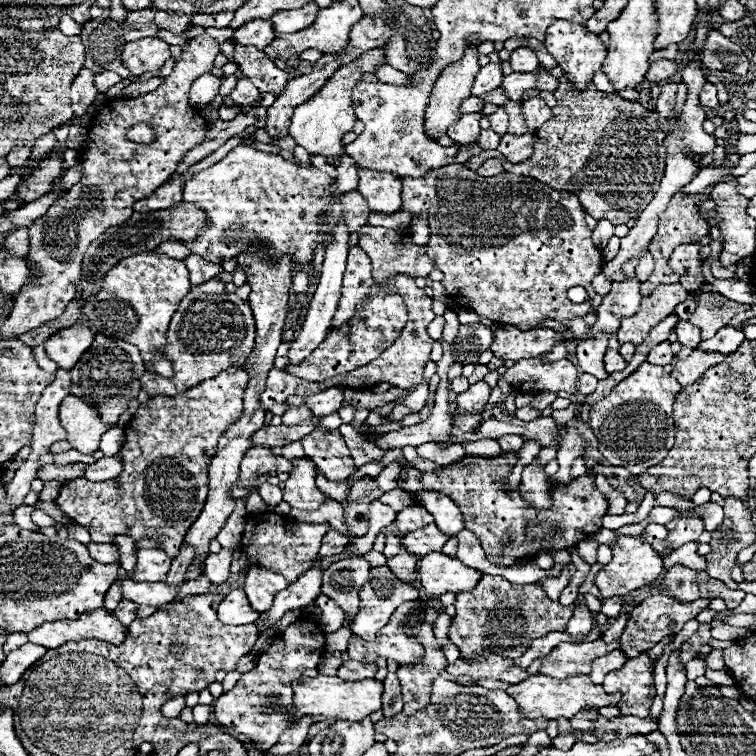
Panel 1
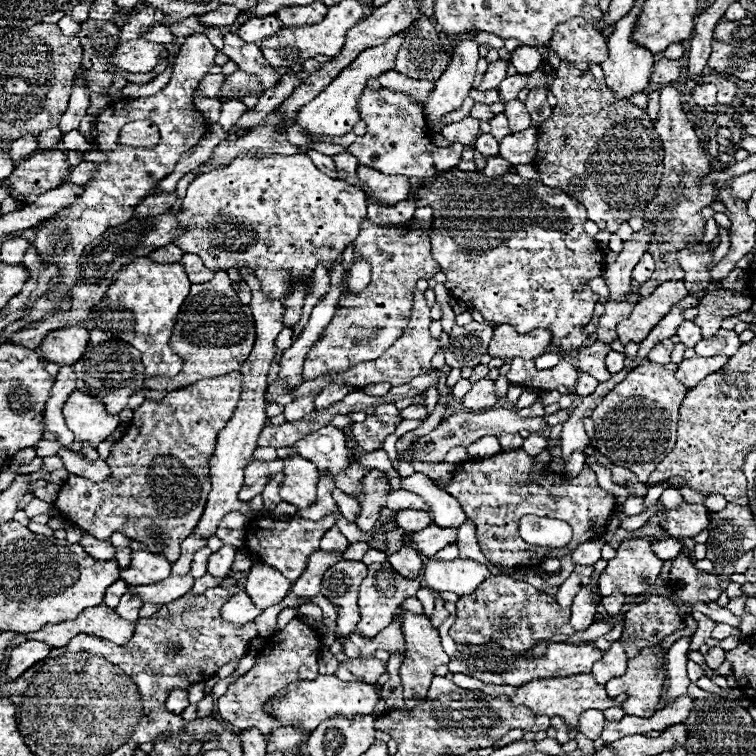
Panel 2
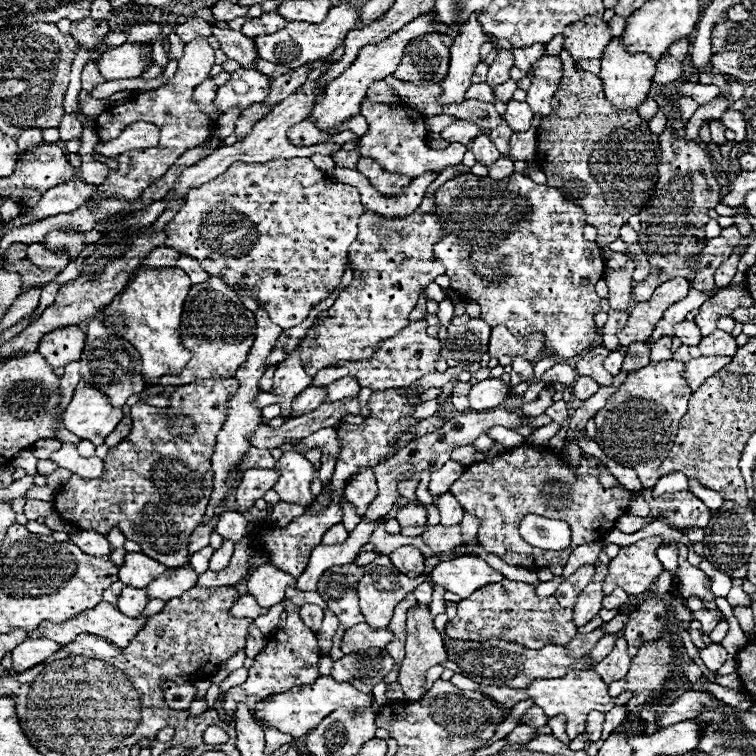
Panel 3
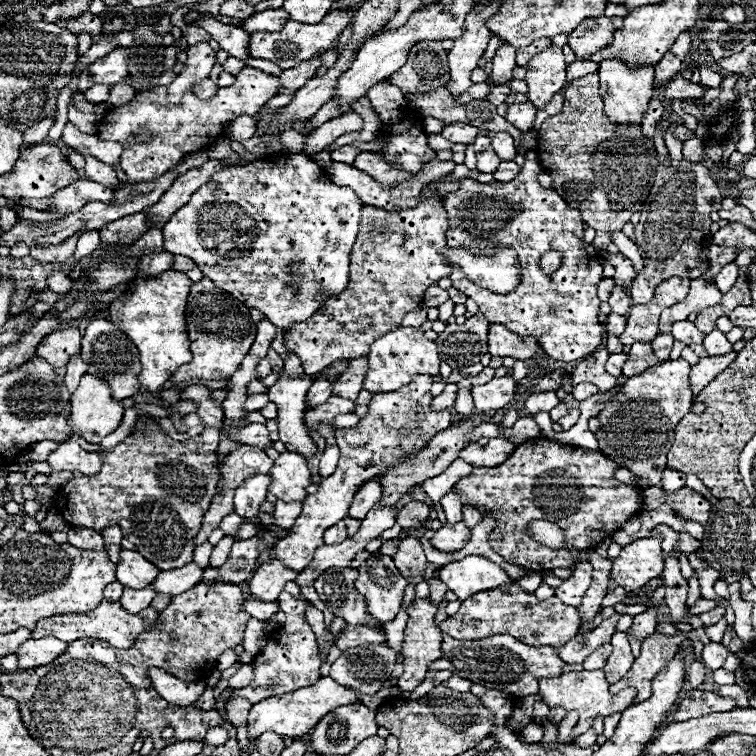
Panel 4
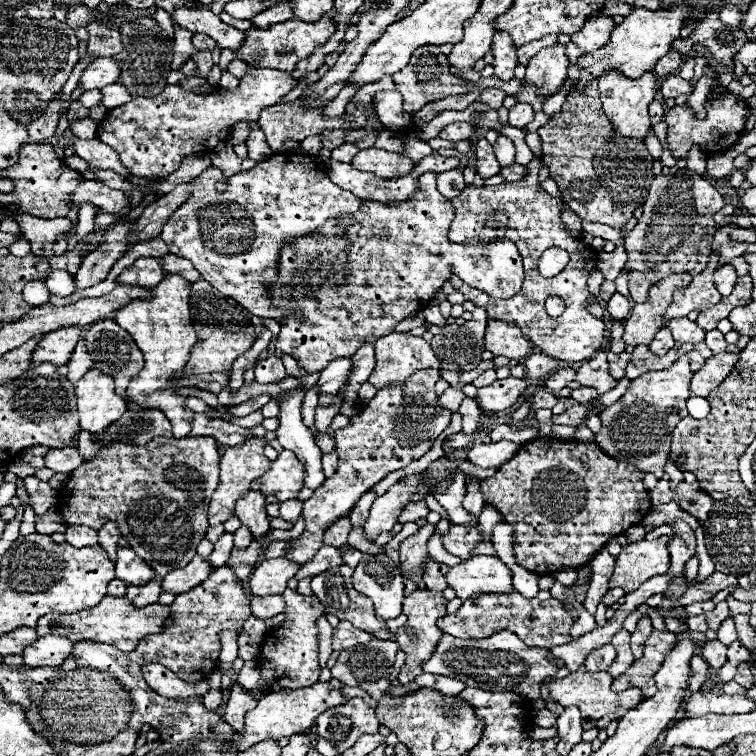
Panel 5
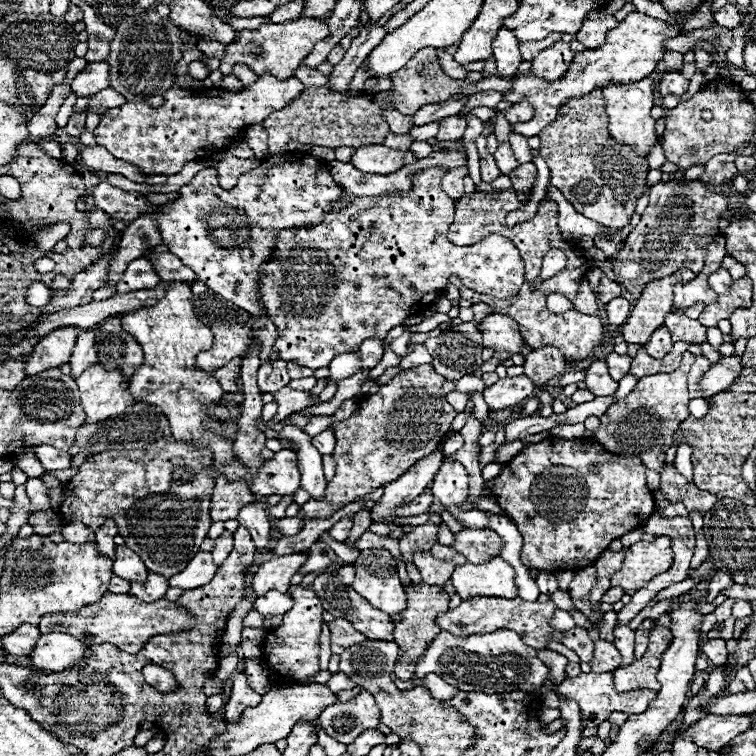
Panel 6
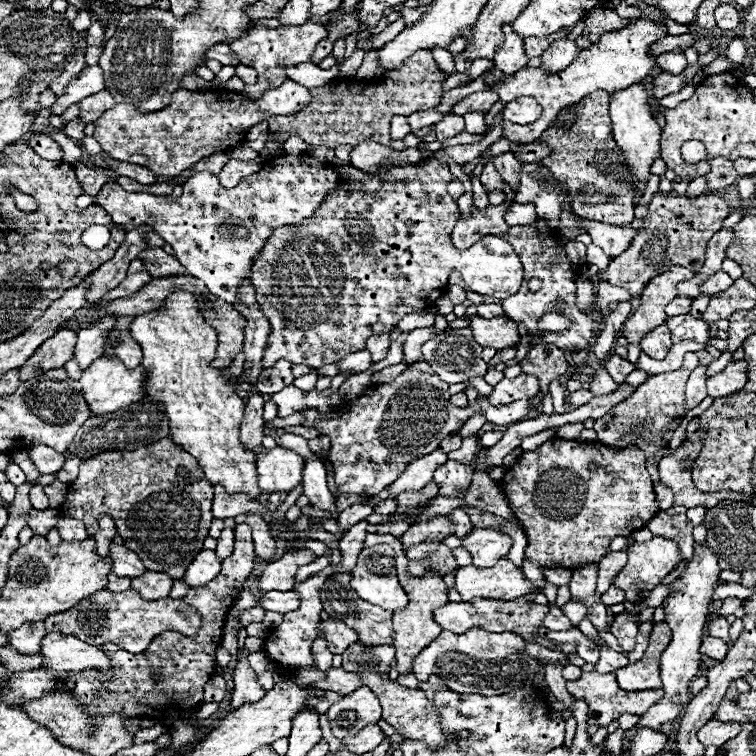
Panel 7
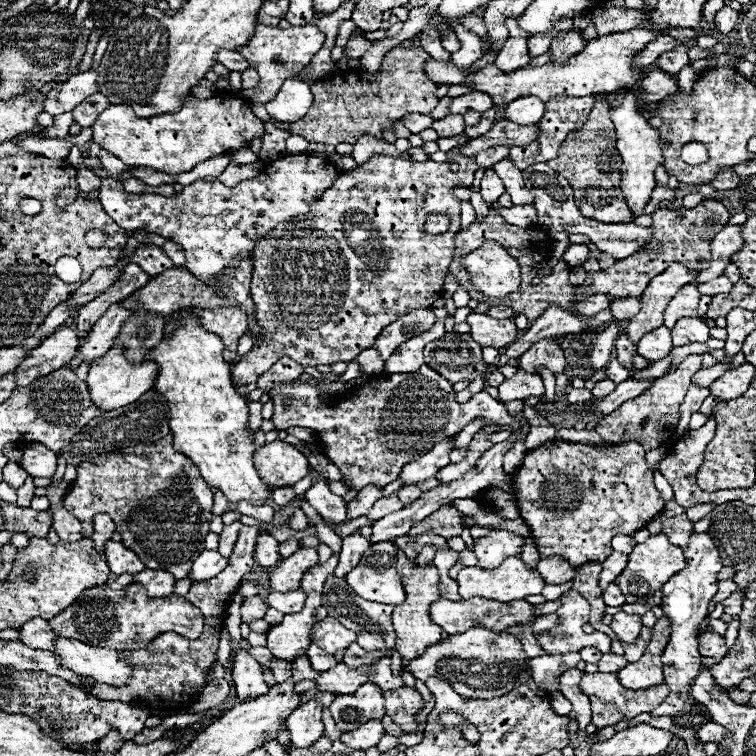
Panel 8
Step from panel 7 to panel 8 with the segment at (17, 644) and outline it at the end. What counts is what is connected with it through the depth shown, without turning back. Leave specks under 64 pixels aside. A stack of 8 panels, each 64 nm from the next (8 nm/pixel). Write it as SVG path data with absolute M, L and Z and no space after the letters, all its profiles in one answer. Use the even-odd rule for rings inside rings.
M30 620L28 624L22 626L22 634L20 634L20 642L34 648L34 650L50 650L54 652L54 644L52 640L56 640L56 632L52 632L52 628L48 628L48 620Z

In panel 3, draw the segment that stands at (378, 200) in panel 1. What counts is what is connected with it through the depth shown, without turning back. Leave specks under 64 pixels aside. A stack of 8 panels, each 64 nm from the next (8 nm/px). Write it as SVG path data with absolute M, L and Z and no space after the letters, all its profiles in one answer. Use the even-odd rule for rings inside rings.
M358 158L356 166L358 166L358 172L362 172L372 182L372 186L386 196L396 196L412 180L410 176L388 172L388 170L380 168L380 164L376 164L376 160L368 160L368 158Z

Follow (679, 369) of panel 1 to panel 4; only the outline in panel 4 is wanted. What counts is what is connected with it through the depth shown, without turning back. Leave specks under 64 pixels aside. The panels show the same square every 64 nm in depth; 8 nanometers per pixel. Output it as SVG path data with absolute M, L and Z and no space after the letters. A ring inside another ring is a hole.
M730 352L726 356L706 356L696 366L692 366L690 372L690 388L694 394L700 394L720 372L724 372L732 360L736 360L736 352Z

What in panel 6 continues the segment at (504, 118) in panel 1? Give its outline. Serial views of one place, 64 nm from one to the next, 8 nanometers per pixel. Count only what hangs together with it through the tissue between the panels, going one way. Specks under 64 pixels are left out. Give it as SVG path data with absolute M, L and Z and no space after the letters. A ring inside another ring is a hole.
M508 142L498 146L498 150L494 152L494 160L496 160L496 164L498 164L498 168L500 168L500 172L502 172L504 176L510 176L510 174L512 174L512 168L518 168L518 166L520 166L520 164L516 162L514 152L512 152L512 148L510 148Z

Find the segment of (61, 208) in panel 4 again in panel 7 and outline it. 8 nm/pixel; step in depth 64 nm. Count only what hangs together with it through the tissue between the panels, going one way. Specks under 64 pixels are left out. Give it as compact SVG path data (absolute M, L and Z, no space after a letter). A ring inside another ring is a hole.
M284 154L266 162L260 172L242 178L236 188L224 188L220 186L214 174L198 172L188 182L182 184L182 196L176 200L170 200L164 196L154 196L144 192L126 192L120 184L116 184L114 180L108 180L102 186L102 190L96 194L96 202L112 216L114 224L120 224L124 228L134 228L140 224L152 226L152 230L156 230L166 242L172 244L176 258L188 270L190 276L202 280L214 296L230 304L236 304L238 302L236 288L246 276L250 276L252 260L262 250L266 238L270 238L278 226L300 224L304 218L310 218L314 210L322 204L326 194L330 194L336 188L336 184L338 184L338 176L330 162L316 160L308 154L298 154L298 156Z

